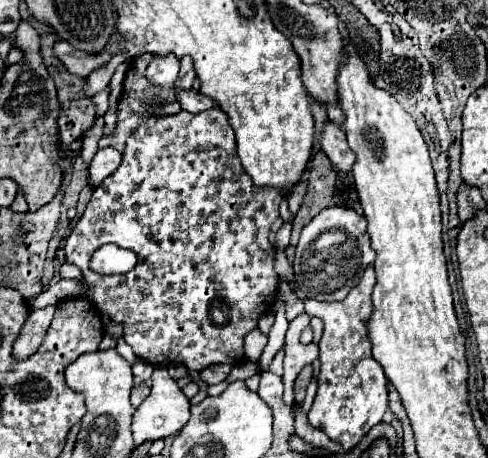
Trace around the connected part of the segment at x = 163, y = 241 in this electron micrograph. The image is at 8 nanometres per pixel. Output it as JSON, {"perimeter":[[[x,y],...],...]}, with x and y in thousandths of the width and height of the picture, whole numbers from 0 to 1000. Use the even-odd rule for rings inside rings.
{"perimeter":[[[432,236],[432,240],[412,245],[412,249],[391,249],[391,245],[371,240],[359,253],[305,258],[260,301],[260,319],[252,328],[252,354],[236,371],[236,380],[215,389],[215,397],[203,410],[195,410],[191,432],[174,454],[174,467],[166,472],[162,489],[150,498],[145,515],[137,520],[133,559],[137,559],[137,572],[166,585],[170,611],[182,620],[186,659],[199,668],[199,677],[215,681],[232,703],[252,712],[252,738],[273,760],[281,782],[297,786],[297,790],[305,790],[314,799],[375,795],[387,808],[420,808],[424,799],[436,799],[436,795],[473,795],[477,799],[477,795],[490,795],[490,790],[502,786],[498,738],[502,738],[506,725],[527,716],[531,694],[543,681],[551,681],[551,672],[559,668],[564,642],[568,642],[572,603],[564,598],[564,585],[559,585],[564,546],[551,533],[551,507],[555,507],[555,489],[572,472],[576,432],[580,432],[580,424],[568,424],[568,415],[543,415],[543,406],[518,410],[518,397],[510,397],[510,384],[502,380],[502,371],[494,371],[494,354],[486,354],[482,293],[477,293],[477,279],[465,266],[465,253],[461,253],[457,240]],[[223,528],[236,528],[248,541],[273,546],[281,555],[281,563],[285,563],[281,581],[273,590],[264,590],[260,598],[211,603],[211,598],[186,594],[182,568],[186,568],[191,550],[199,541],[207,541],[211,533],[223,533]]]}

